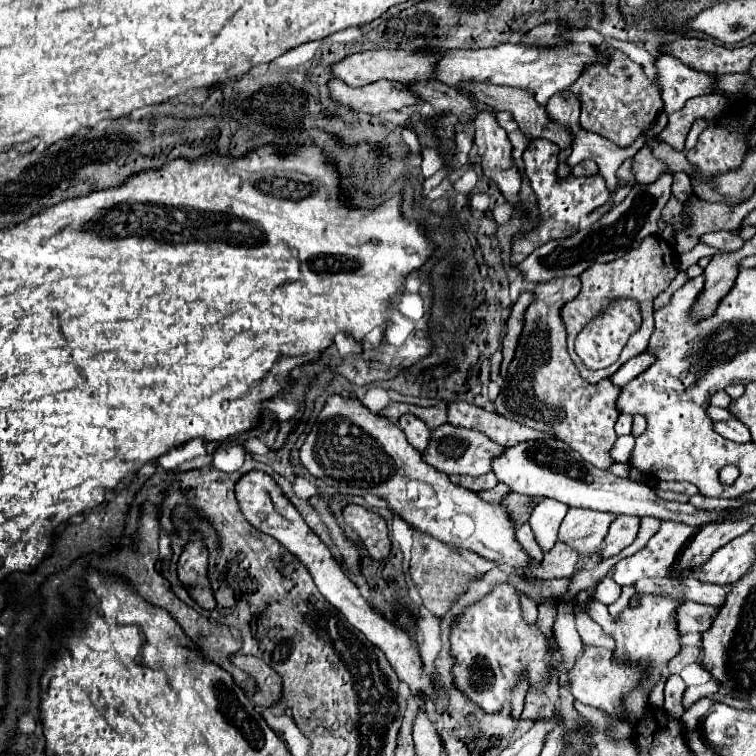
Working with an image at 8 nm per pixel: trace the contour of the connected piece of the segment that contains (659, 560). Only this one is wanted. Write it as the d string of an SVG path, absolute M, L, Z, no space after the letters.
M661 523L659 531L648 541L645 548L616 564L611 579L617 585L625 587L625 585L633 585L635 581L647 579L647 577L651 577L651 579L655 579L655 577L669 577L675 561L683 553L683 547L687 545L687 541L691 539L693 533L695 533L695 529L683 527L683 523Z

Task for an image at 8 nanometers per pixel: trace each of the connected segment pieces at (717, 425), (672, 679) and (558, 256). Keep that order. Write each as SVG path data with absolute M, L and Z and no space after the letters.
M729 419L729 421L715 421L713 423L713 431L719 433L721 437L735 441L735 443L749 443L751 435L747 431L747 427L743 423L739 423L737 419Z
M671 674L668 677L664 689L665 711L672 717L680 719L685 712L682 705L682 697L687 686L679 675Z
M663 175L653 185L631 187L629 195L621 203L615 203L609 209L609 213L605 213L593 225L579 229L577 233L573 233L565 239L555 239L555 241L545 243L543 247L535 249L523 263L519 263L519 271L525 273L525 277L529 281L541 283L541 281L551 281L553 277L581 275L593 263L609 263L609 261L615 261L615 259L627 255L645 237L655 235L657 221L661 219L661 211L671 197L671 183L673 183L671 175Z

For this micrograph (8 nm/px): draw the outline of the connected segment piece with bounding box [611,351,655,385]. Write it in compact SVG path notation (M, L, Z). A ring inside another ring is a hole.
M639 353L633 359L629 359L627 363L623 363L619 367L619 371L611 377L611 381L615 381L617 385L627 385L631 379L635 379L637 375L641 375L643 371L647 371L651 365L655 363L655 355L651 353Z

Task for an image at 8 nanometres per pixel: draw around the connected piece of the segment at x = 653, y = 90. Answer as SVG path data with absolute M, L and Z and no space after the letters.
M603 43L599 47L609 59L607 65L591 65L569 87L571 93L581 97L581 127L585 131L599 133L601 137L617 143L619 147L631 145L641 131L649 129L657 115L663 111L663 99L657 87L651 85L641 65L633 63L623 51L617 51Z

